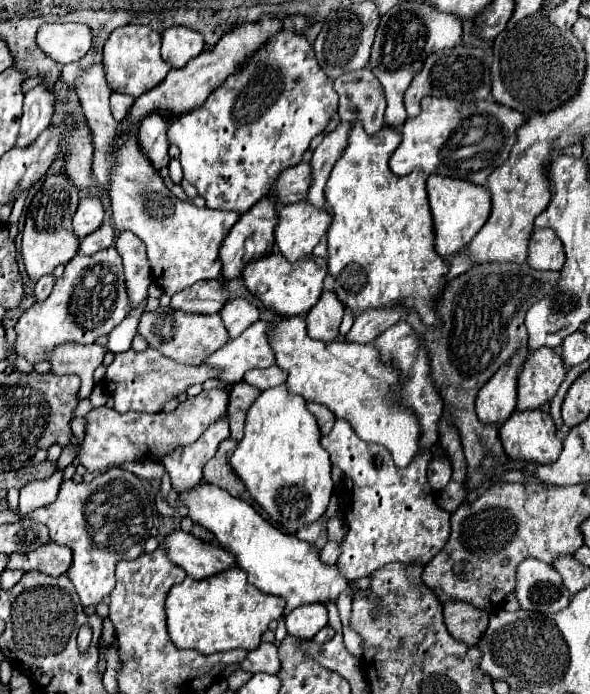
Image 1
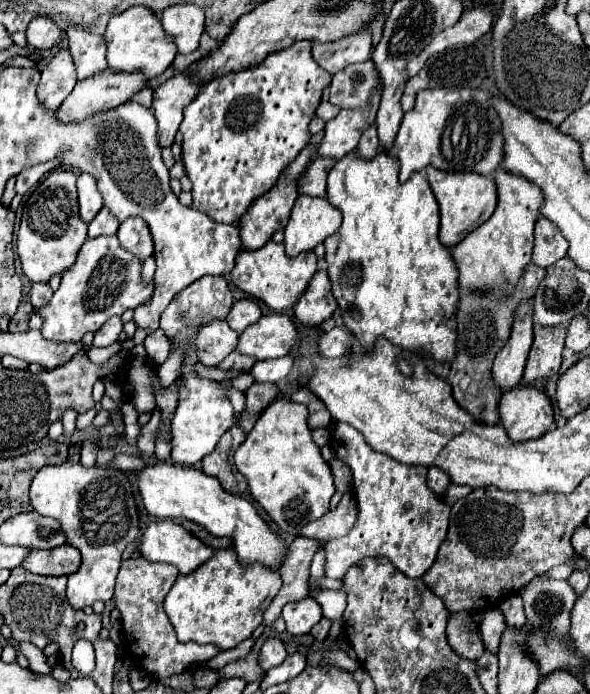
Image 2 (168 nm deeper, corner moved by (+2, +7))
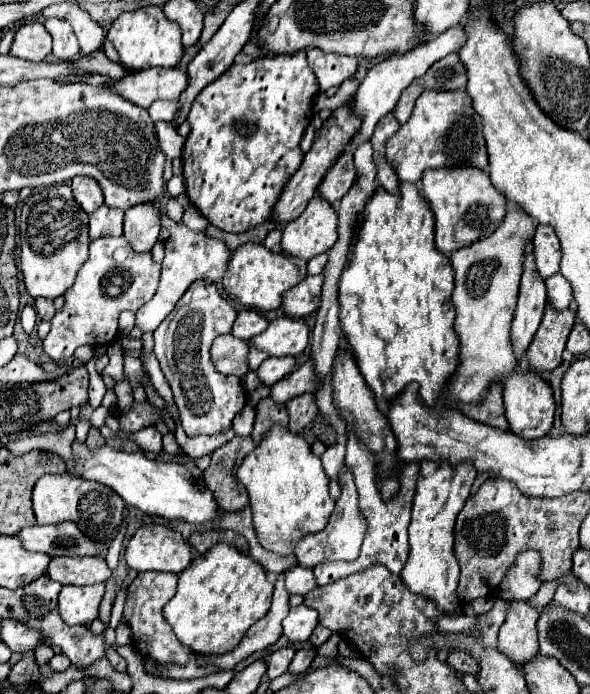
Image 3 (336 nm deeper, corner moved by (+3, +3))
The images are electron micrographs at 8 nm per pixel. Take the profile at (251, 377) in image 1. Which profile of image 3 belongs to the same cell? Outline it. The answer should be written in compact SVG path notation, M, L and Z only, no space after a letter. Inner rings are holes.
M285 356L285 358L267 358L259 370L257 376L261 380L261 384L265 386L273 386L275 382L279 382L281 378L285 378L295 366L295 358L293 356Z

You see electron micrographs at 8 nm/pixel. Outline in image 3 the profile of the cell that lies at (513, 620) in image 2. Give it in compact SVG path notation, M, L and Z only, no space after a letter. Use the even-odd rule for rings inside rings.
M557 580L543 582L539 591L528 600L530 605L541 610L553 600L555 594L554 592L556 591L558 585L559 583Z

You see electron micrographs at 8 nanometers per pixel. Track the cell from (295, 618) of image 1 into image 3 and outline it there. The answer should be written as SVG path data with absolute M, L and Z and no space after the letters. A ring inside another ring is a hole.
M301 604L289 610L287 618L283 620L283 634L293 642L305 642L309 640L315 626L317 626L317 612Z

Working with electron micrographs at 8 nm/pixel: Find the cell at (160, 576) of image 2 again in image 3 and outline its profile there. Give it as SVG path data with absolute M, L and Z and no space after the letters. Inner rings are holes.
M139 572L137 578L129 584L127 588L127 600L125 600L125 620L131 626L133 632L133 648L141 654L143 658L151 658L161 666L167 664L177 664L185 666L193 652L183 646L171 626L163 618L163 606L175 596L177 590L177 574L175 572Z

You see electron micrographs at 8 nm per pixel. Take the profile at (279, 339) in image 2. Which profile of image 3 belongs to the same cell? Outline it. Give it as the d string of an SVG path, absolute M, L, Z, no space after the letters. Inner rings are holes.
M275 318L269 328L249 340L249 346L267 352L269 356L299 356L309 342L309 328L303 320Z

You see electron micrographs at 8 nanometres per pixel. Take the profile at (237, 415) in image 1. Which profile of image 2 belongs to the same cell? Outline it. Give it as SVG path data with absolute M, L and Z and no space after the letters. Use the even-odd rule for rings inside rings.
M254 382L246 392L246 410L244 410L238 426L244 428L246 432L250 432L252 426L256 424L256 420L260 418L262 410L266 406L270 406L278 396L280 396L280 390L278 390L276 384L258 384L258 382Z

